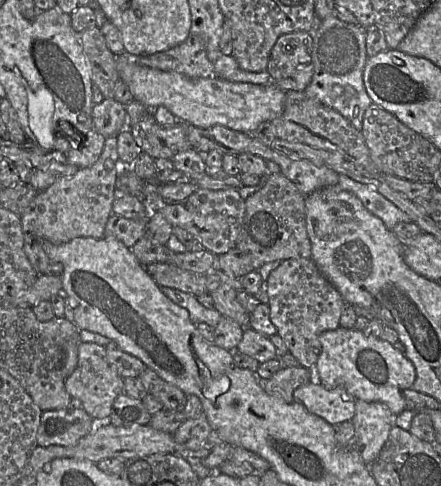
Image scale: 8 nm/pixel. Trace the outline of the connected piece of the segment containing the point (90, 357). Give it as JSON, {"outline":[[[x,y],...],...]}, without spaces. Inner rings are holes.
{"outline":[[[80,342],[78,363],[75,370],[65,379],[65,389],[71,398],[81,402],[81,409],[85,410],[95,421],[106,421],[111,414],[115,399],[123,393],[123,378],[109,363],[104,346]]]}

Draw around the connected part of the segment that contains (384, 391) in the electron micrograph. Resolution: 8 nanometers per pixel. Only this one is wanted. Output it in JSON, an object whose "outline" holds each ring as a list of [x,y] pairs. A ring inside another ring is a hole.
{"outline":[[[341,326],[323,332],[319,336],[319,342],[321,350],[315,365],[320,379],[318,384],[322,383],[327,389],[343,387],[356,400],[381,402],[394,416],[406,409],[403,391],[412,388],[416,370],[404,353],[380,338],[366,336],[363,331]]]}

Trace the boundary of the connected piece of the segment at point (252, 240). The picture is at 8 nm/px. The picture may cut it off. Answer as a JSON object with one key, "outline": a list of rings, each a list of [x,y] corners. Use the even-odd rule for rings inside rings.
{"outline":[[[280,171],[264,177],[260,187],[245,199],[245,215],[236,247],[249,256],[253,271],[266,263],[289,258],[311,259],[306,230],[305,196]]]}

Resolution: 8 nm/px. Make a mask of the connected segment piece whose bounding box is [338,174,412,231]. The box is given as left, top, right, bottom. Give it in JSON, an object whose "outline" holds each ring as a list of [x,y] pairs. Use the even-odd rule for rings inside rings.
{"outline":[[[339,175],[340,189],[355,195],[364,207],[382,220],[389,230],[393,230],[400,222],[412,222],[411,217],[399,209],[373,187],[359,183],[346,175]]]}

